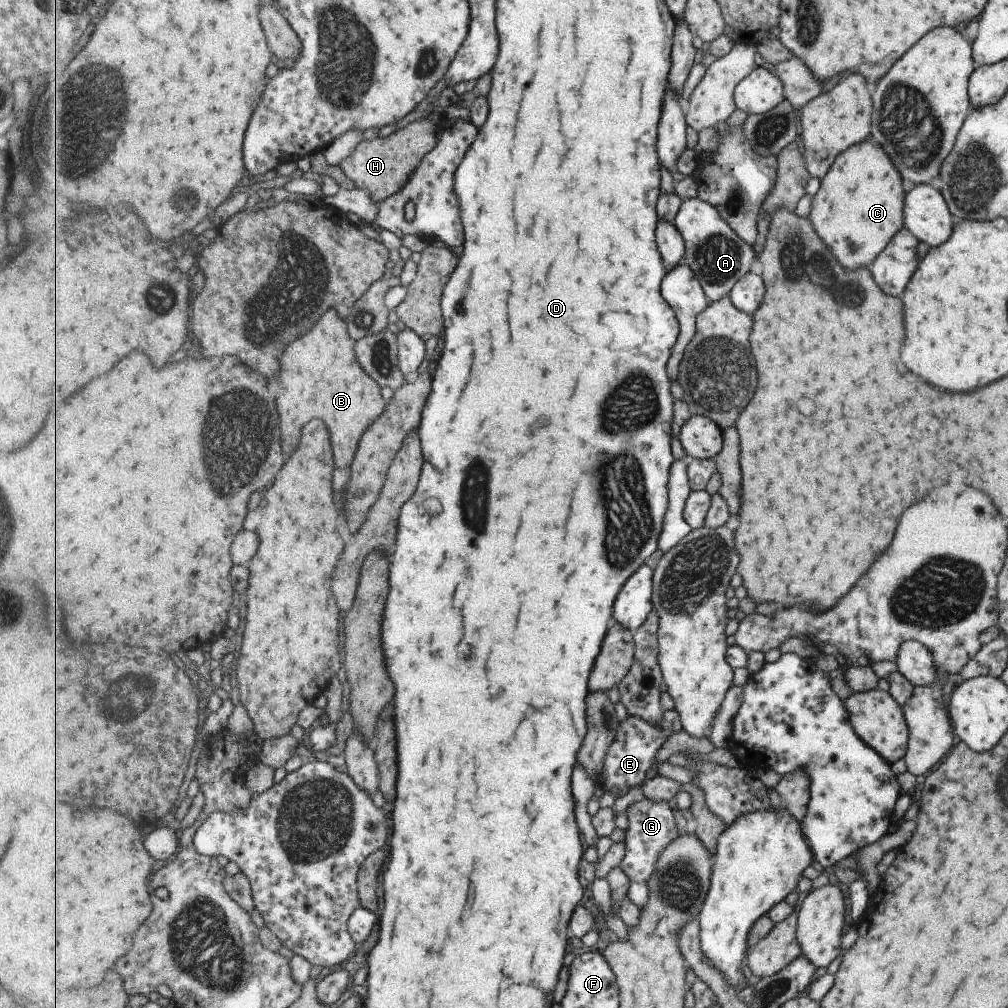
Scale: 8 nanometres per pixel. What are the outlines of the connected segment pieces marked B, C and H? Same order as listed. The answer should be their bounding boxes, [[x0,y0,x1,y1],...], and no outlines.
[[275,309,388,490],[809,142,906,268],[339,117,439,203]]

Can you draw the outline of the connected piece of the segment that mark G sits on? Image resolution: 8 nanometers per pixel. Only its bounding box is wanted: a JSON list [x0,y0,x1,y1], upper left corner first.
[620,797,680,908]

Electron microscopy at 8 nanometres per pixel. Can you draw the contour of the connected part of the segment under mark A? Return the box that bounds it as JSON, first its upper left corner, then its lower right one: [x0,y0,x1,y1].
[674,196,759,303]

